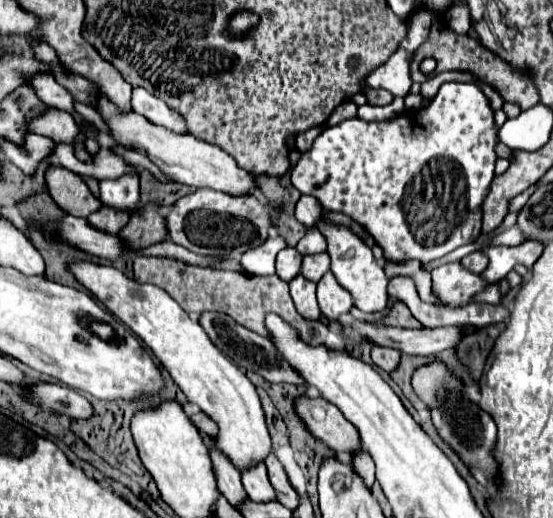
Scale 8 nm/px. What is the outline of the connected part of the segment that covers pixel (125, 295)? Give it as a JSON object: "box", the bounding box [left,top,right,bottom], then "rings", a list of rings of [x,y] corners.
{"box":[69,259,271,469],"rings":[[[87,259],[71,261],[69,271],[113,315],[117,315],[137,337],[143,339],[143,343],[169,371],[181,391],[191,401],[195,401],[201,411],[217,421],[217,447],[229,455],[237,469],[247,467],[251,461],[263,461],[271,453],[271,439],[255,385],[227,355],[223,355],[209,341],[199,321],[193,321],[189,313],[169,297],[169,293],[149,283],[135,283],[123,271],[97,265]]]}

